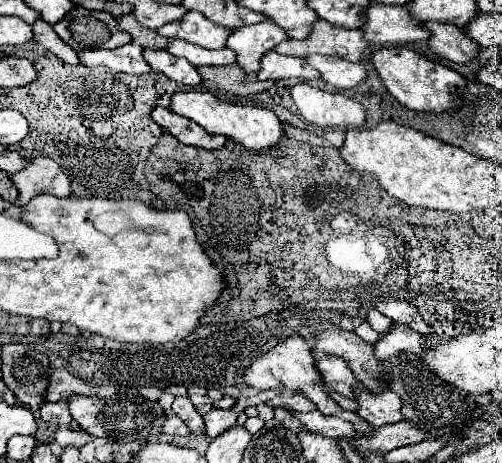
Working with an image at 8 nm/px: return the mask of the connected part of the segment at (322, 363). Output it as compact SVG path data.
M323 357L317 359L317 369L323 377L323 383L331 391L337 391L339 395L349 399L355 397L355 375L349 369L347 361L343 361L341 357Z

